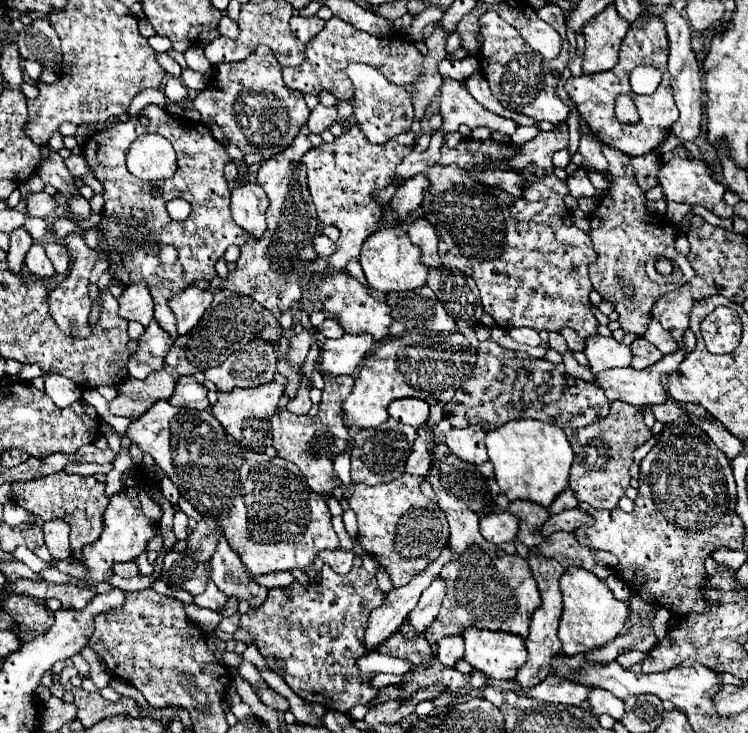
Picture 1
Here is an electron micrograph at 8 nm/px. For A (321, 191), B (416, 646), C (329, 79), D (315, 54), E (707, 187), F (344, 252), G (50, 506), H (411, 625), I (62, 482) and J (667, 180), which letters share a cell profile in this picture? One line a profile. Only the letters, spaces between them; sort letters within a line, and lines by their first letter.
A F
B
C D
E J
G I
H

